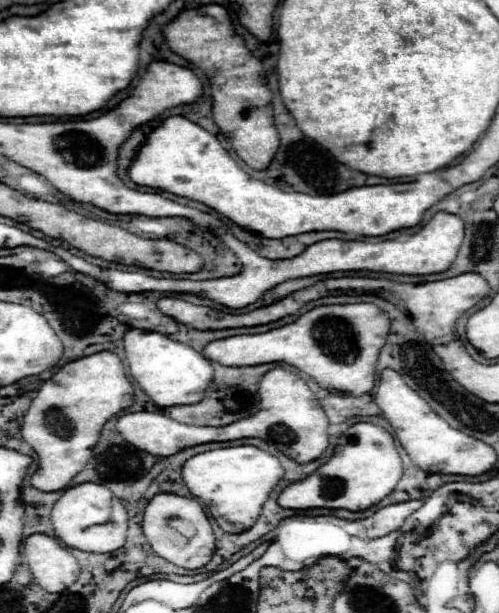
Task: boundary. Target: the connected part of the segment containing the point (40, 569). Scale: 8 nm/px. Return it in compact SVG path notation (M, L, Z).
M29 535L23 543L35 583L47 593L61 593L79 577L77 559L49 535Z

